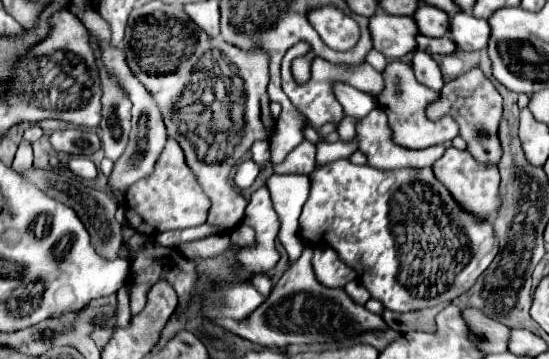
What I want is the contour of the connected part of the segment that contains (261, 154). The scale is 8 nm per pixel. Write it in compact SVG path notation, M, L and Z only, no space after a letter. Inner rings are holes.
M256 141L256 143L252 145L252 159L254 159L258 165L268 163L268 141Z

